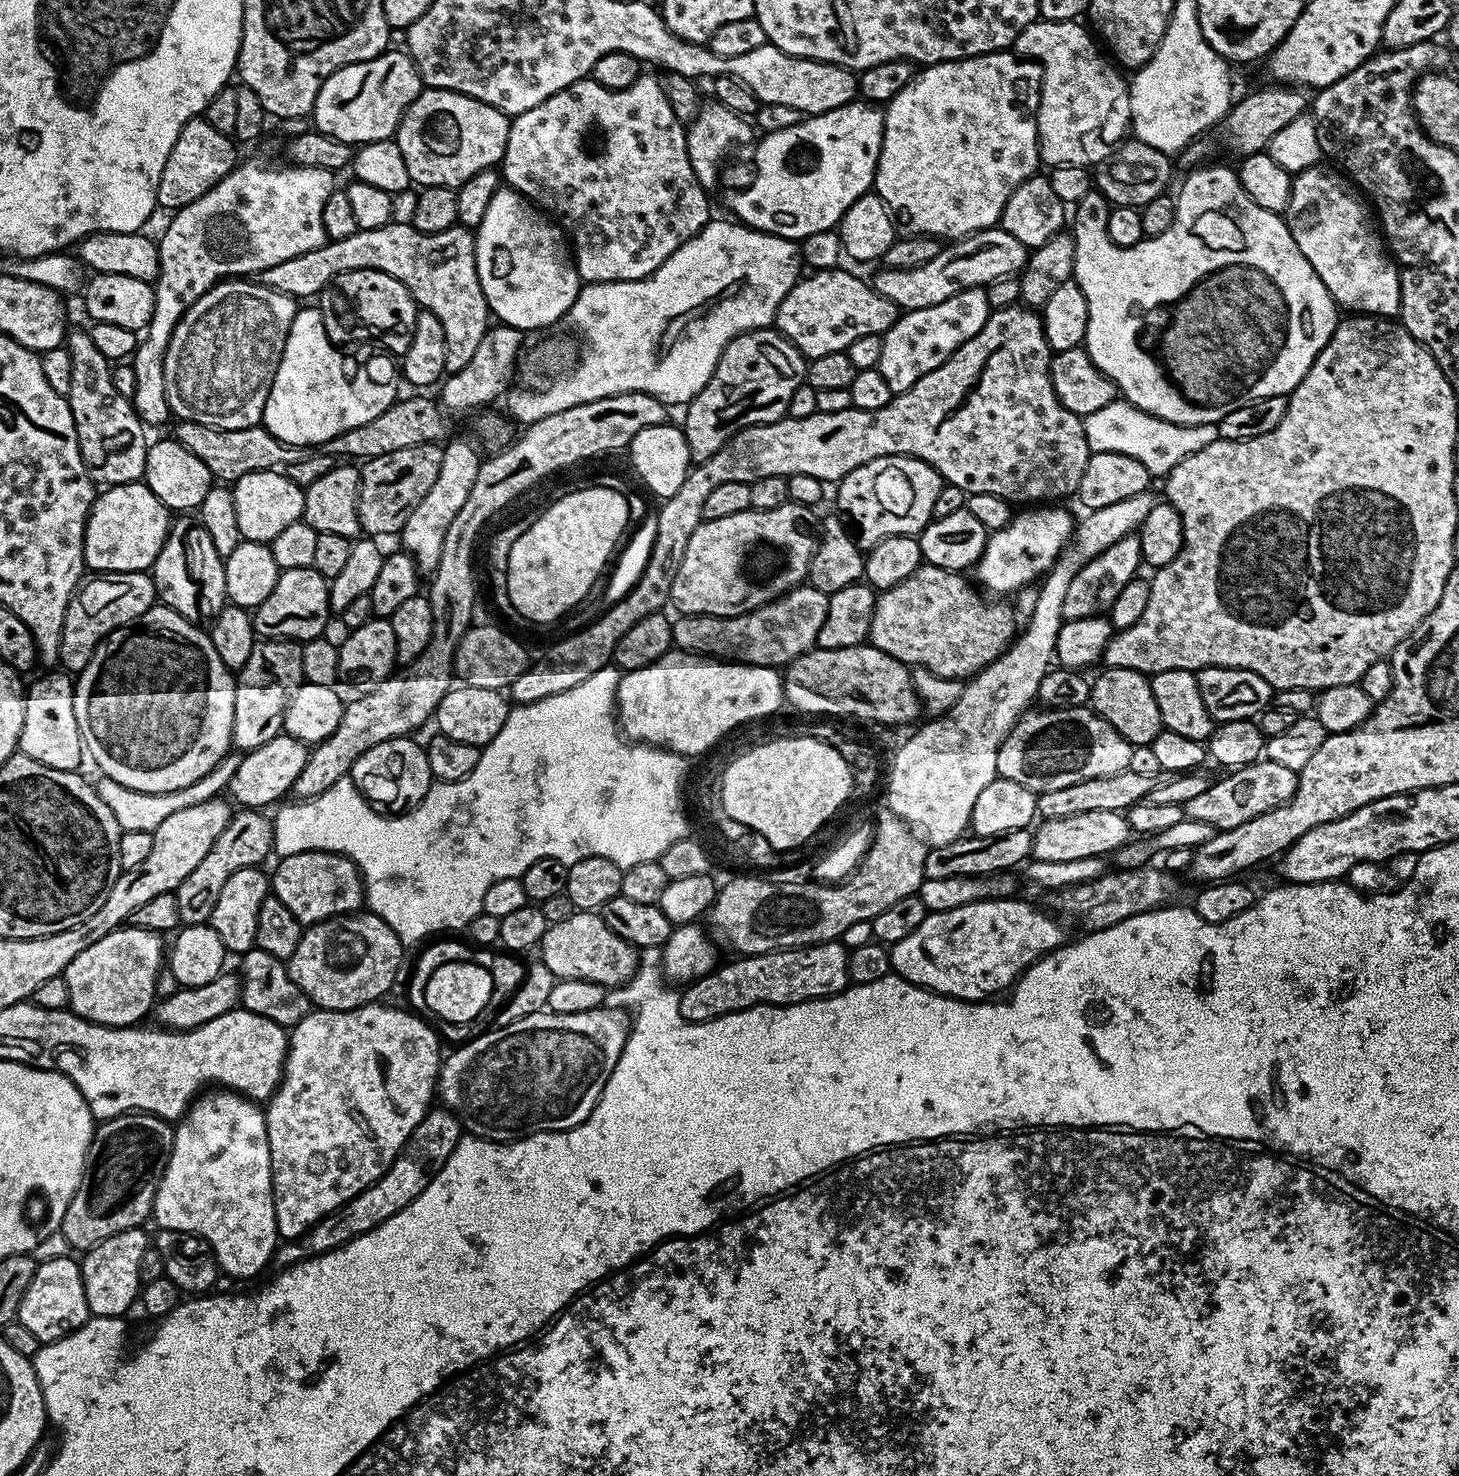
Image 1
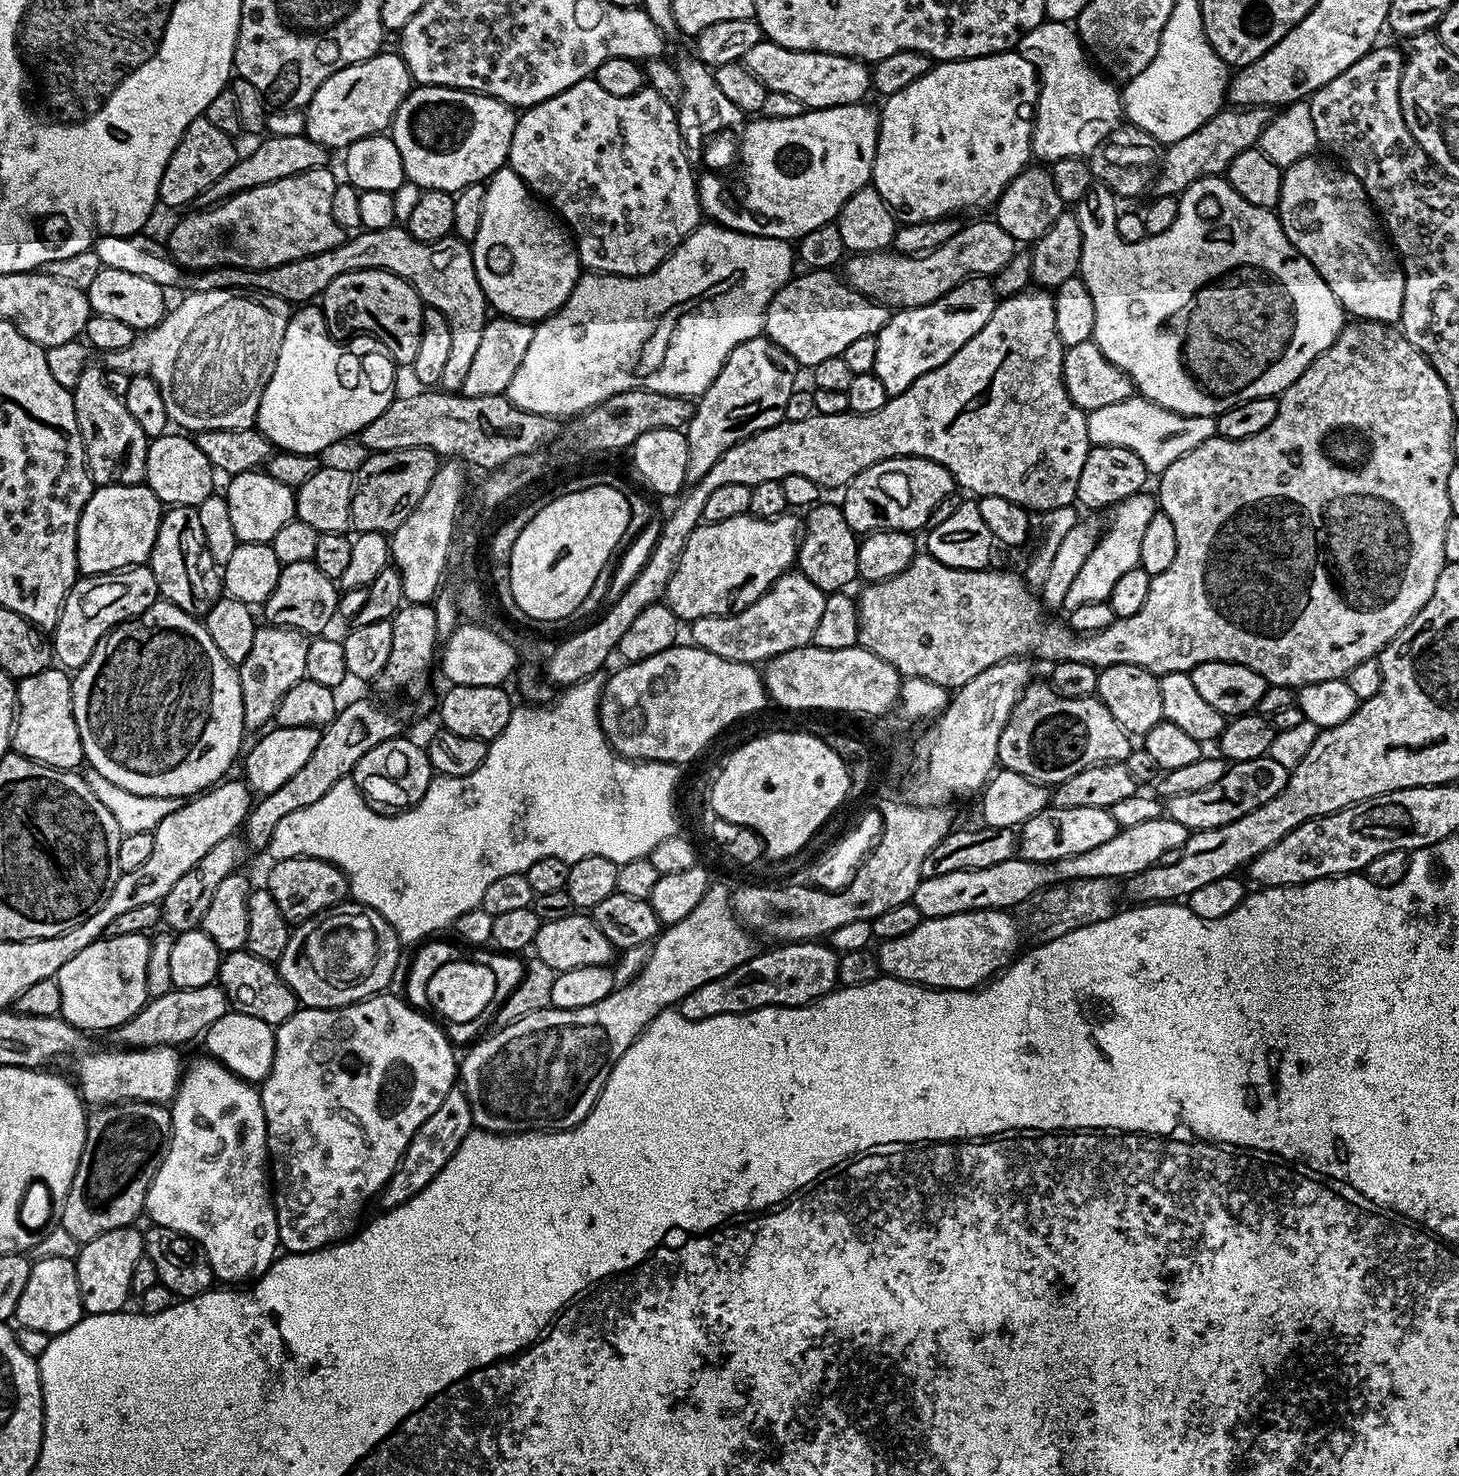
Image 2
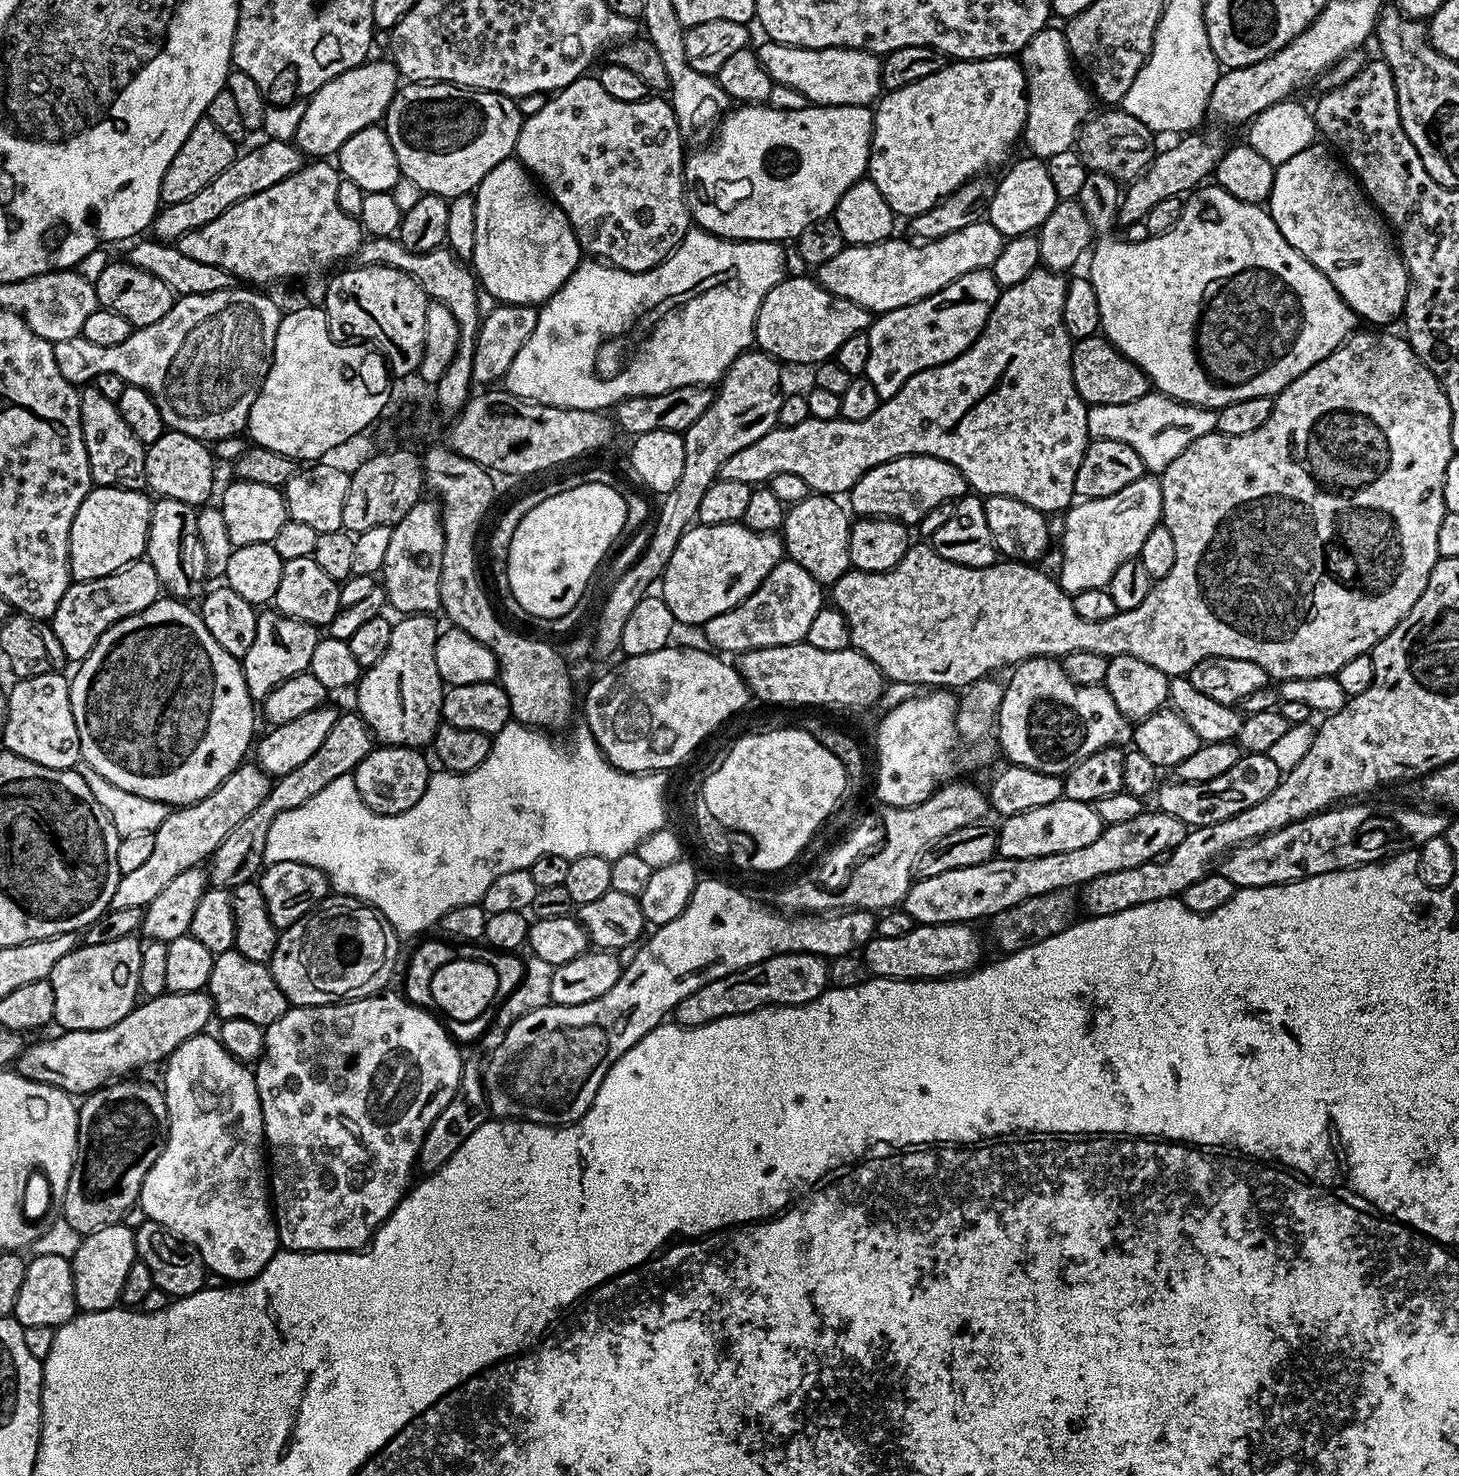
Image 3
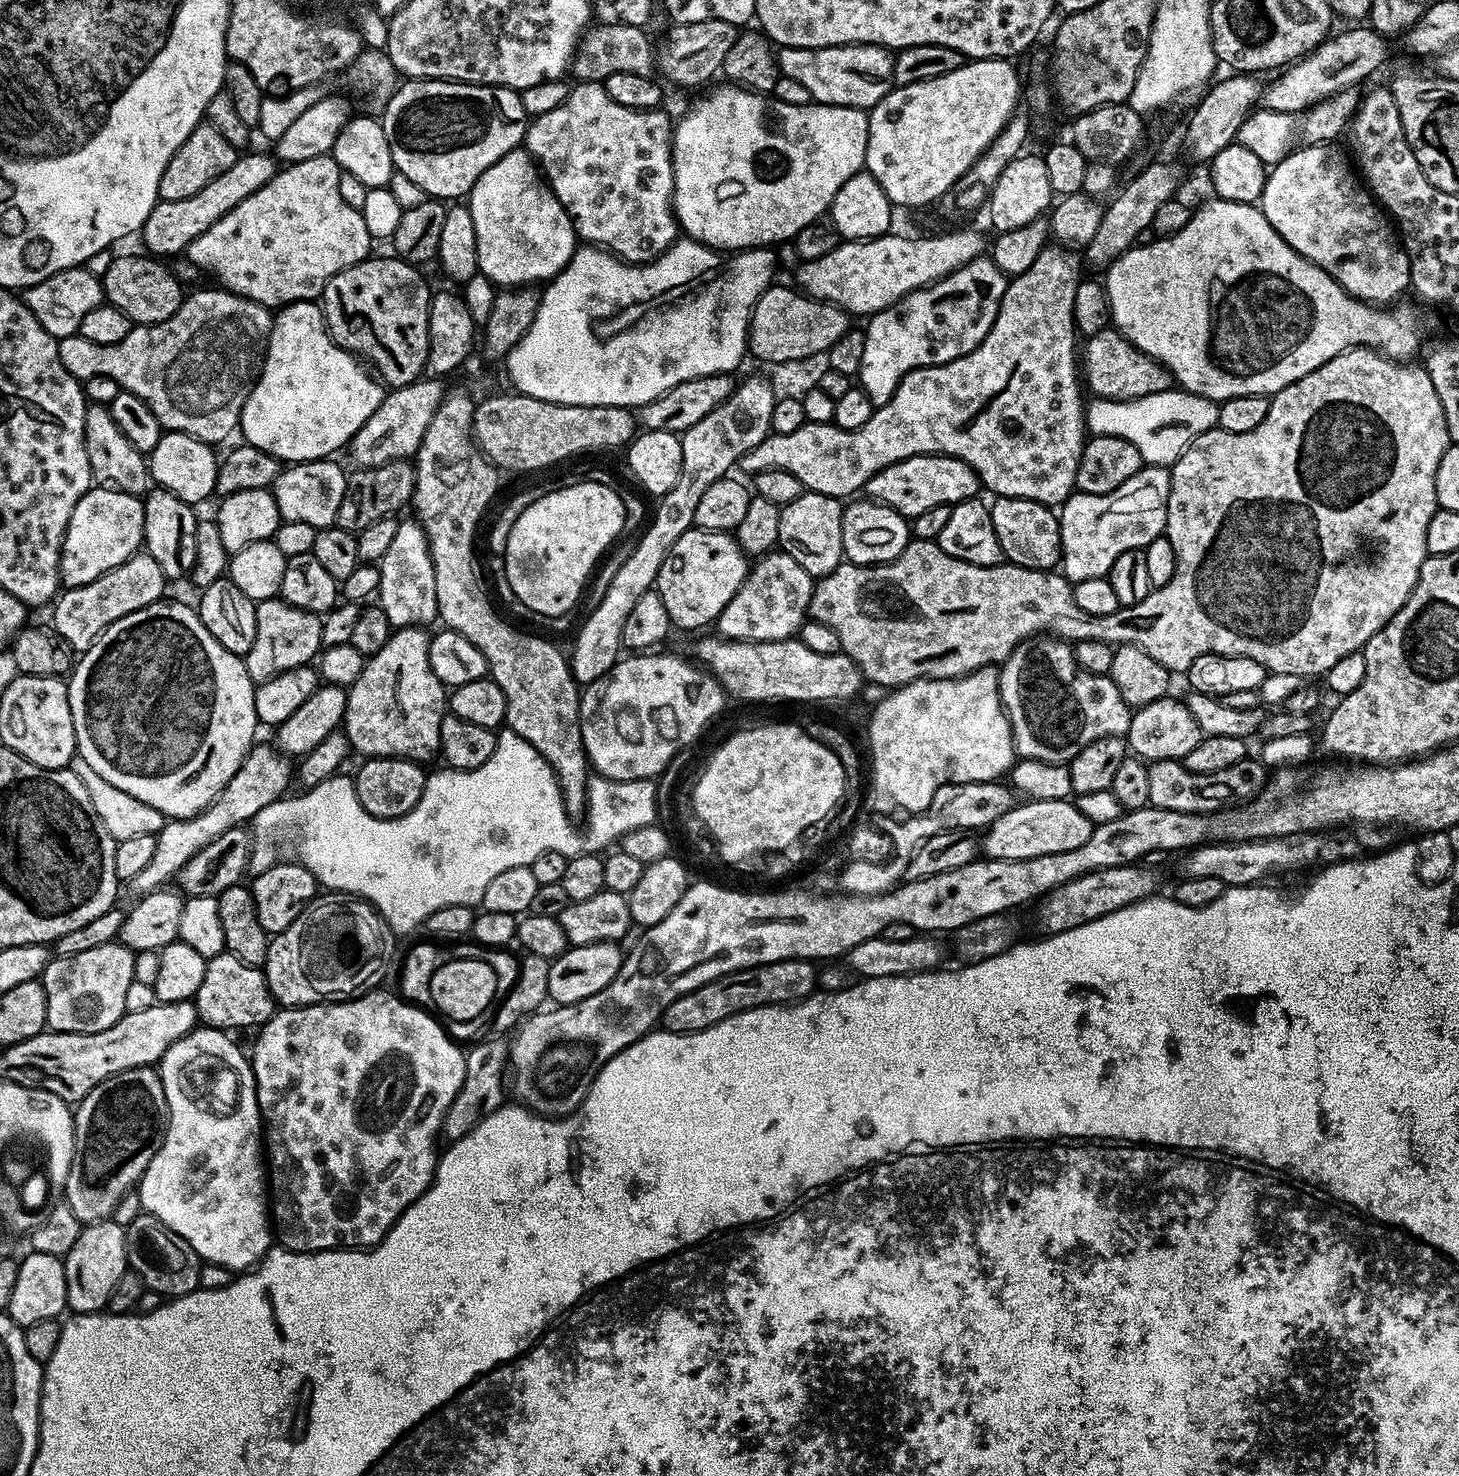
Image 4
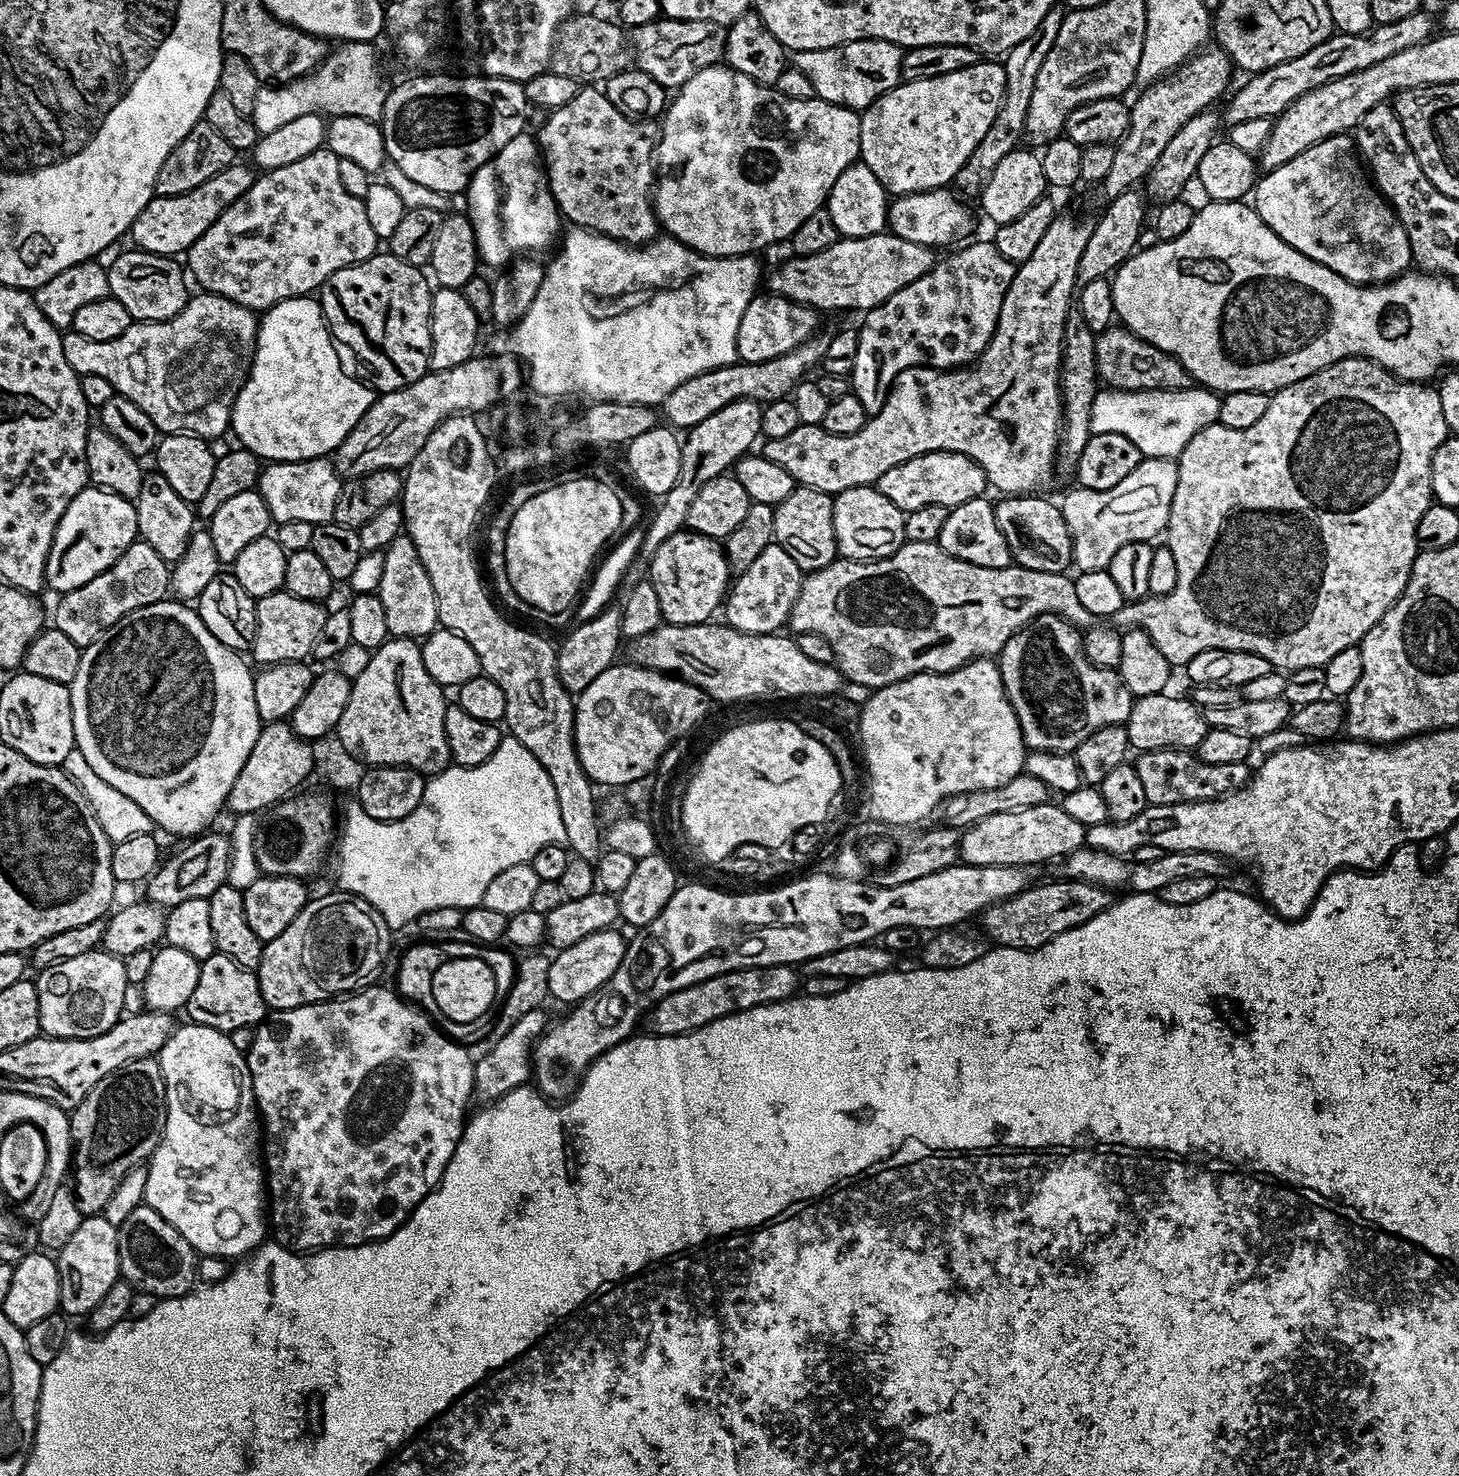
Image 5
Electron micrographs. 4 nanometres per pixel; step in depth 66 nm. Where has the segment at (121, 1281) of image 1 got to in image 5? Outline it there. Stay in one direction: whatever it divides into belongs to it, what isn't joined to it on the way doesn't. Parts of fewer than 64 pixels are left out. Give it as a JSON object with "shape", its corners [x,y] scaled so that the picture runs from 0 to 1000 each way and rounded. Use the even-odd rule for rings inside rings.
{"shape":[[[66,822],[57,825],[56,830],[38,852],[40,858],[40,871],[41,872],[41,886],[47,893],[60,892],[60,890],[70,882],[70,879],[75,875],[75,871],[83,867],[81,852],[81,832],[73,827],[73,823]]]}

